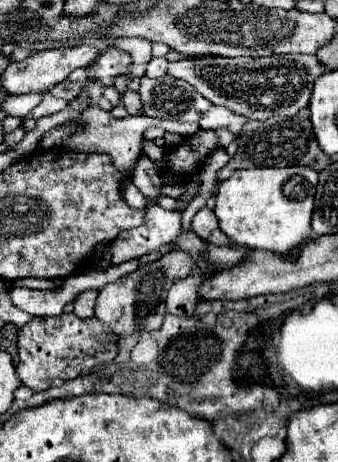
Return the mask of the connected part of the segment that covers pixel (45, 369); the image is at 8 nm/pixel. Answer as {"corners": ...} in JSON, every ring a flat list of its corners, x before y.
{"corners":[[72,312,54,318,34,318,18,332,18,378,34,392,42,392,54,380,72,380,92,372,98,364,112,362,118,356,118,336,98,318,82,320]]}

